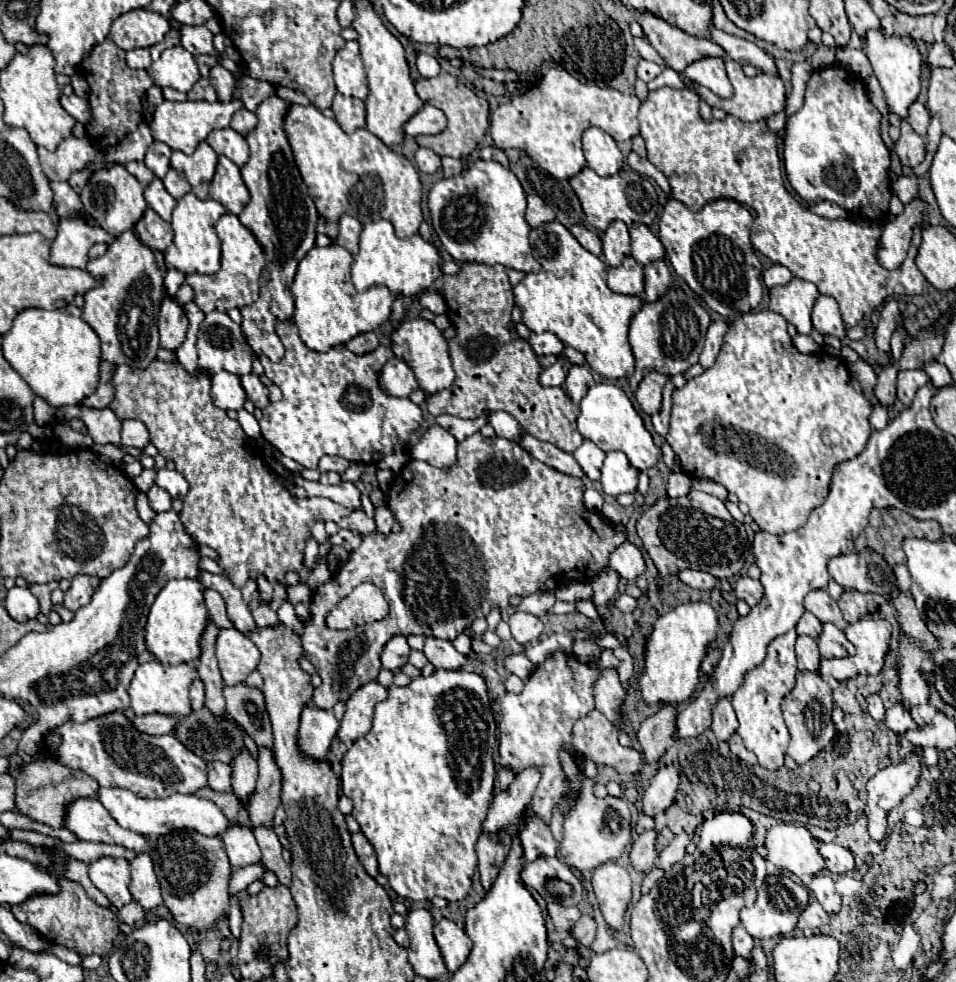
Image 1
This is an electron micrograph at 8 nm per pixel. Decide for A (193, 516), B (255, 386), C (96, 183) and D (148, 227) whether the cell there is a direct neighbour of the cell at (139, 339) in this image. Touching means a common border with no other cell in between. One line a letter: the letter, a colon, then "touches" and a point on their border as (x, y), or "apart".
A: touches (137, 369)
B: apart
C: touches (125, 232)
D: touches (142, 242)

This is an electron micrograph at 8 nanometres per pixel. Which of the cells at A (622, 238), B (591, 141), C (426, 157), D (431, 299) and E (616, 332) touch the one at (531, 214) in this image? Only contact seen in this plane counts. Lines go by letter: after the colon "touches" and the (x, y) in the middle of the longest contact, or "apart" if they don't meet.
A: apart
B: apart
C: apart
D: apart
E: touches (543, 222)

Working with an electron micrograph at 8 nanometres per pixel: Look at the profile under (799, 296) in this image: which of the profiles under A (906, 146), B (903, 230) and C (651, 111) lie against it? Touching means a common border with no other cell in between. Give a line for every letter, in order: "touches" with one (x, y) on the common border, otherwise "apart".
A: apart
B: apart
C: touches (809, 281)

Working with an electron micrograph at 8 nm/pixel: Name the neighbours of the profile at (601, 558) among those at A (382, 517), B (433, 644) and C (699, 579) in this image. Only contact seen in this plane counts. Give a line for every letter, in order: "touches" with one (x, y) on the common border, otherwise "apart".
A: touches (391, 511)
B: touches (439, 637)
C: apart

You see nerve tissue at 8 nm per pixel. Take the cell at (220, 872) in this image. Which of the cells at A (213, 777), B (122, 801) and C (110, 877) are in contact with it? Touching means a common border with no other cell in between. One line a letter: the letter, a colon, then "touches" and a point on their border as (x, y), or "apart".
A: apart
B: touches (188, 828)
C: apart

